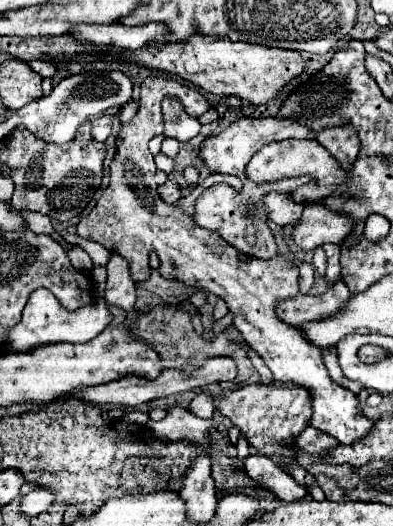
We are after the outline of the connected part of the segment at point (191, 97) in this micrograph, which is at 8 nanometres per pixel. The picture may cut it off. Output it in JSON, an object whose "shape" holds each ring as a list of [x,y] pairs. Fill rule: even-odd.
{"shape":[[[147,77],[143,83],[141,83],[141,99],[139,99],[139,111],[135,115],[135,119],[129,123],[129,125],[123,125],[121,131],[119,131],[119,141],[117,141],[117,155],[115,155],[115,161],[111,163],[111,181],[109,181],[109,187],[105,189],[105,193],[101,195],[101,199],[97,201],[97,207],[87,215],[87,219],[81,219],[79,225],[77,225],[77,235],[83,237],[83,239],[89,239],[89,241],[97,241],[101,243],[107,251],[111,253],[117,253],[121,255],[127,263],[129,263],[129,273],[131,273],[131,279],[133,281],[147,281],[149,279],[149,273],[151,273],[151,267],[149,267],[149,253],[155,251],[161,259],[161,275],[163,277],[173,277],[173,279],[179,279],[187,285],[195,285],[195,287],[201,287],[201,289],[207,289],[209,293],[221,297],[227,307],[229,307],[229,313],[233,315],[233,327],[239,329],[239,333],[243,335],[243,339],[249,343],[249,347],[253,351],[257,351],[267,367],[271,369],[273,377],[275,379],[281,379],[281,381],[291,381],[303,389],[309,391],[311,395],[311,405],[313,405],[313,419],[311,419],[311,425],[329,433],[331,437],[339,439],[343,445],[351,445],[353,441],[359,441],[363,439],[365,435],[369,435],[373,431],[373,421],[369,417],[365,417],[361,411],[359,411],[359,401],[357,401],[357,395],[351,393],[349,389],[337,385],[331,377],[329,377],[329,371],[325,367],[325,361],[323,361],[323,349],[313,345],[301,329],[285,323],[279,319],[277,315],[277,305],[285,299],[291,299],[295,297],[295,293],[299,293],[299,273],[297,269],[293,269],[291,260],[284,256],[277,255],[277,261],[261,261],[257,257],[243,257],[239,249],[235,249],[233,245],[229,245],[217,231],[209,231],[209,229],[203,229],[199,225],[193,223],[191,215],[193,215],[193,205],[195,205],[195,199],[199,195],[199,187],[191,191],[191,195],[187,197],[181,197],[177,203],[165,203],[159,193],[157,193],[157,183],[155,183],[155,161],[153,161],[153,155],[149,153],[147,149],[147,143],[155,137],[155,135],[161,135],[161,99],[165,95],[175,95],[181,99],[181,103],[185,105],[187,113],[193,115],[193,117],[199,117],[203,115],[205,111],[211,109],[211,103],[205,95],[201,95],[199,91],[195,89],[189,89],[181,83],[177,83],[175,79],[167,79],[167,77]]]}

